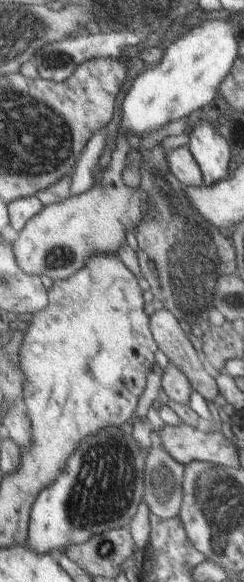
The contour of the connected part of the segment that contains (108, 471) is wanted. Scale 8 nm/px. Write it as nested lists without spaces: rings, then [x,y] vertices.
[[[124,427],[108,428],[104,431],[101,431],[99,434],[96,434],[95,436],[87,437],[73,453],[72,457],[69,459],[69,464],[59,475],[59,478],[55,480],[55,482],[49,488],[46,488],[44,491],[42,491],[41,496],[38,496],[37,503],[33,505],[33,511],[29,521],[29,536],[27,537],[26,543],[26,545],[29,546],[29,549],[34,550],[36,553],[42,555],[52,555],[54,552],[65,553],[69,547],[86,543],[87,541],[90,541],[90,538],[100,535],[101,533],[128,527],[130,521],[134,519],[134,515],[136,515],[138,507],[140,507],[140,501],[144,499],[145,461],[147,460],[146,453],[146,451],[142,451],[142,449],[138,447],[136,439],[134,439],[131,432]]]

